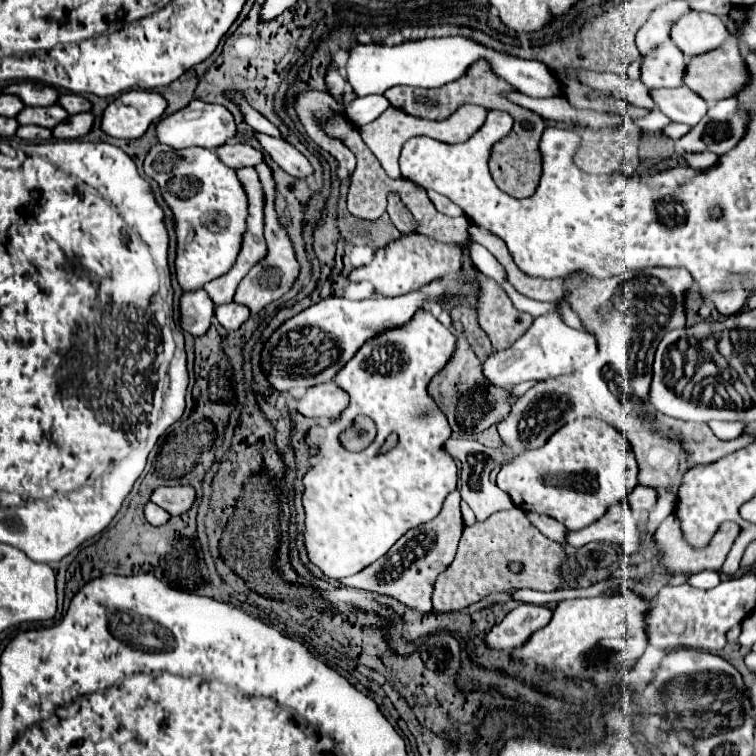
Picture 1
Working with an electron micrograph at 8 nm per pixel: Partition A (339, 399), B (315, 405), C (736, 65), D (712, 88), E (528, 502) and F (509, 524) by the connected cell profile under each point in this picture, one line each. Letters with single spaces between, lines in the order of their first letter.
A B
C D
E
F

